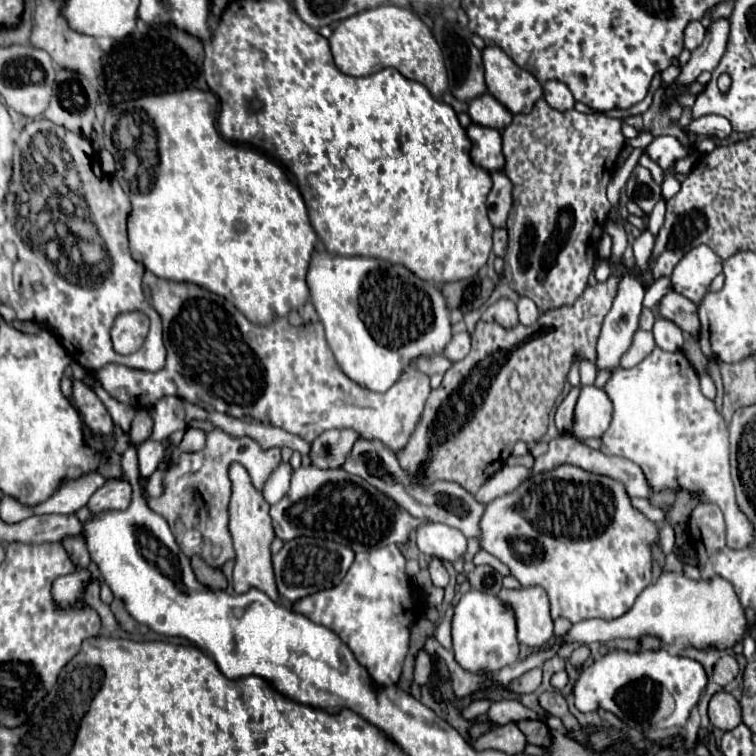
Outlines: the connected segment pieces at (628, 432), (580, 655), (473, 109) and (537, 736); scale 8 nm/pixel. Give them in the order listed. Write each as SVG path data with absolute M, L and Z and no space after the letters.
M654 347L654 351L642 359L632 369L612 369L610 379L606 381L606 395L614 405L614 415L610 429L602 435L600 451L604 455L620 455L634 461L642 471L650 485L650 491L662 489L684 489L700 503L714 503L722 509L726 519L726 539L732 549L746 547L752 541L752 523L746 515L736 507L734 499L734 485L730 479L730 465L728 465L728 429L722 415L716 411L714 401L706 399L700 391L698 375L690 365L688 357L682 351L662 351Z
M580 645L578 649L574 649L574 653L570 655L570 663L572 663L572 667L582 667L582 663L588 659L588 655L590 655L590 649L586 647L586 645Z
M484 93L474 101L470 101L468 115L472 123L482 127L492 127L498 131L508 127L508 123L512 121L512 113L502 103L498 103L490 93Z
M522 719L516 723L518 729L526 735L526 741L532 743L532 745L538 745L538 747L550 747L552 739L550 739L550 731L546 727L546 723L542 721L530 721L530 719Z

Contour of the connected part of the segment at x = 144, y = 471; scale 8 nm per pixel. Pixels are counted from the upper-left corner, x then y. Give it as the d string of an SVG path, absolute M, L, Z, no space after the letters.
M148 439L142 445L138 445L138 469L140 469L140 475L150 477L156 471L162 455L164 455L164 447L162 447L160 441L150 441Z

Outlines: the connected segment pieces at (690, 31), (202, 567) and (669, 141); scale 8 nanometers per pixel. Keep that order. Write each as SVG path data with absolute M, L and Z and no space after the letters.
M690 21L684 29L684 47L686 49L696 49L702 41L704 41L704 35L706 35L706 29L702 27L700 21Z
M194 555L192 559L192 569L196 573L196 579L206 585L206 587L212 587L212 589L226 589L226 577L222 575L220 569L214 569L210 567L208 563L204 563L198 555Z
M654 137L654 141L646 147L646 155L656 161L662 169L668 169L672 163L676 163L676 159L682 159L690 153L688 147L684 147L676 137Z

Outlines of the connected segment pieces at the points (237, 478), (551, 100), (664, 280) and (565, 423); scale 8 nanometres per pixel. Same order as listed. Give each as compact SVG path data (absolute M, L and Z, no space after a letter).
M234 463L230 467L230 479L232 479L232 499L230 499L230 533L234 539L236 549L236 565L234 565L234 577L232 585L236 593L246 593L250 587L264 591L272 601L280 603L280 593L276 591L274 583L274 571L272 571L272 555L270 555L270 543L274 541L274 529L270 519L270 505L264 501L262 493L256 491L250 483L250 477L244 467Z
M548 81L544 85L544 99L548 101L550 107L558 109L558 111L568 111L574 107L574 97L572 93L568 91L568 87L560 81Z
M660 277L660 279L656 279L656 281L650 285L650 289L646 291L642 305L648 307L648 309L654 309L654 305L660 303L660 299L670 291L670 287L672 287L670 277Z
M582 385L572 387L570 393L568 393L568 395L564 397L564 401L560 403L560 407L556 409L556 417L554 417L554 421L556 421L556 427L558 427L558 433L560 433L560 435L568 435L568 433L572 433L574 405L576 405L576 399L578 399L578 395L580 395L580 389L582 389Z

